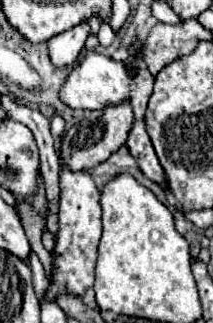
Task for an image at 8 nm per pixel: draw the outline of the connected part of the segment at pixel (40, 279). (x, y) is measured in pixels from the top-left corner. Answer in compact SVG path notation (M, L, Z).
M29 252L29 266L33 270L33 290L43 300L43 296L47 292L47 286L49 286L49 280L47 280L47 274L45 274L45 270L43 270L35 252Z

